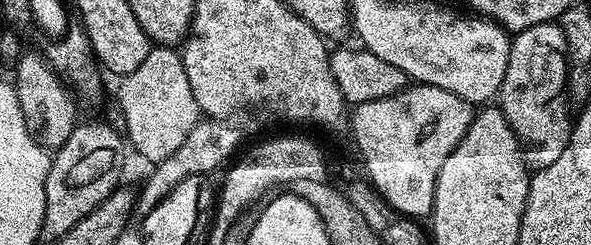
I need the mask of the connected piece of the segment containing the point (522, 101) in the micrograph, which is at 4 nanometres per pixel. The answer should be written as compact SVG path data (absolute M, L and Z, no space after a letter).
M555 21L537 23L510 38L508 65L498 90L497 107L518 137L523 148L523 160L532 170L544 169L549 167L549 163L554 163L561 156L561 151L565 151L571 138L573 121L572 118L567 118L567 109L563 106L563 92L567 89L567 69L569 70L569 57L564 49L563 31Z

